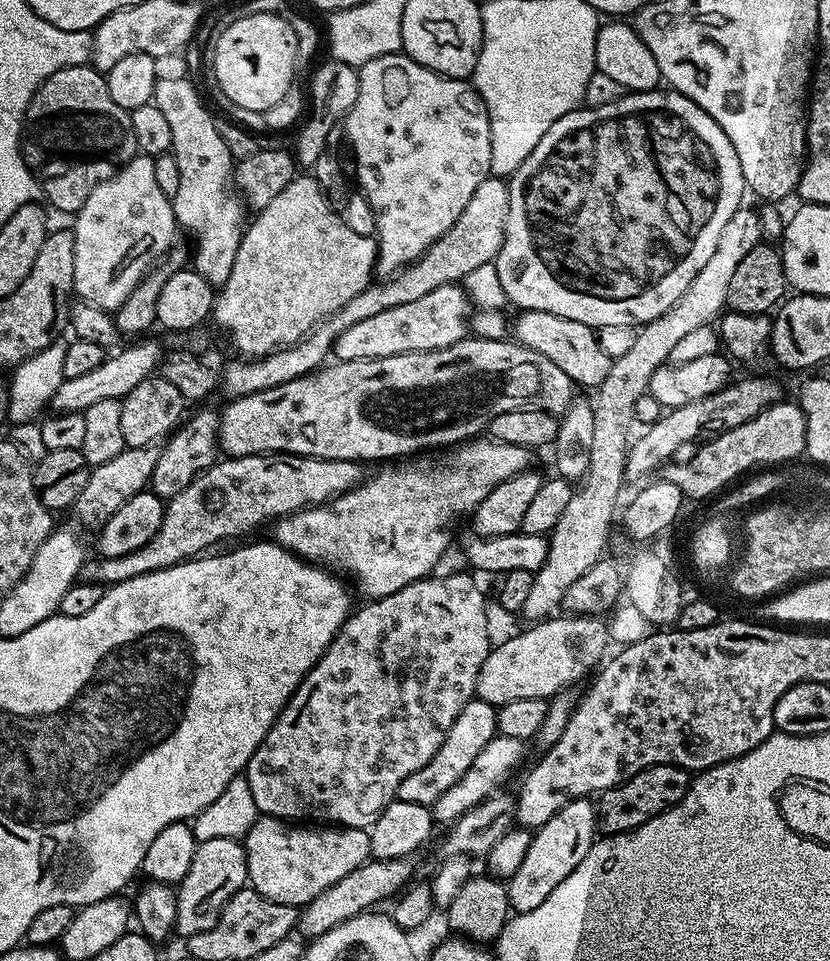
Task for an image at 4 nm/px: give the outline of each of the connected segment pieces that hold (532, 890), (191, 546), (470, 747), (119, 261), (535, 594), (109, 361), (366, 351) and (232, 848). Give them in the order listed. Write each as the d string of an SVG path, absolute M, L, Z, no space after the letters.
M591 799L573 800L550 822L532 832L530 850L526 850L526 858L522 858L522 866L506 882L508 885L508 906L513 913L529 912L542 906L546 898L550 898L554 886L562 882L578 867L578 862L590 854L590 846L598 839L598 825L596 823L596 806Z
M265 454L262 456L229 456L217 459L205 472L193 478L190 486L182 494L174 494L164 506L164 517L158 534L146 546L122 558L100 556L92 560L85 559L79 579L86 584L111 586L121 584L130 578L138 578L147 572L157 572L163 568L173 568L183 560L199 557L207 553L211 544L219 540L232 540L235 536L244 536L263 524L289 516L292 512L301 512L303 508L315 508L317 504L326 504L336 496L356 488L366 479L365 465L359 460L319 460L309 456L286 456L283 454Z
M479 698L466 702L466 706L462 706L462 714L454 718L454 726L450 726L446 742L438 746L438 754L434 754L434 758L430 758L430 762L426 762L422 770L414 770L414 774L409 774L403 780L402 786L398 786L396 791L396 799L430 806L435 800L442 798L442 794L446 794L446 790L450 790L450 786L454 786L454 782L458 782L458 778L466 774L474 757L485 748L486 742L497 736L496 709L497 705Z
M138 154L133 160L128 161L119 170L113 171L109 180L104 180L93 183L90 194L86 198L86 202L80 208L79 212L75 213L74 220L76 225L71 225L70 231L74 234L74 292L83 303L92 304L96 308L103 308L105 310L115 310L122 306L122 302L126 302L126 298L130 298L130 292L138 286L140 279L148 273L149 268L157 263L163 257L164 253L169 248L173 247L174 241L172 240L178 233L178 225L176 222L176 215L172 209L172 201L166 195L162 194L162 190L158 186L158 181L154 179L154 159L150 156Z
M741 206L734 210L730 222L726 222L718 237L714 254L710 254L710 259L704 263L702 270L694 274L694 282L686 286L682 298L678 298L678 302L674 302L674 306L670 306L666 314L654 318L648 324L639 325L629 352L622 354L622 358L613 360L606 378L602 378L602 382L596 385L592 400L594 435L590 446L590 466L582 483L573 491L562 518L558 518L558 526L554 526L548 536L548 557L534 574L536 581L526 597L523 619L528 619L528 622L549 619L563 605L566 590L605 555L608 531L612 528L612 519L615 516L617 519L618 505L621 503L620 487L625 487L626 484L624 467L634 439L632 428L636 424L635 403L648 391L654 370L669 363L674 345L683 336L698 330L698 326L719 321L728 303L728 287L730 278L734 278L734 270L738 270L742 258L746 258L746 254L750 254L750 250L757 248L764 239L760 214L755 207L752 209Z
M144 338L139 342L129 343L132 344L129 348L124 348L121 352L118 352L119 350L113 351L113 356L112 353L105 355L104 361L87 374L79 375L78 378L65 379L62 386L58 386L58 390L52 398L51 411L56 414L61 412L83 414L88 407L102 402L103 399L123 400L126 394L130 394L130 390L134 390L134 386L138 386L138 382L153 375L162 364L159 346L148 339L152 338Z
M459 283L438 286L414 302L391 306L343 330L332 343L331 355L337 361L390 358L394 354L410 354L454 346L470 332L470 301Z
M210 838L199 841L194 850L194 862L190 862L190 870L186 870L186 878L182 878L175 889L175 935L187 938L202 934L202 930L210 930L210 926L218 922L226 902L230 902L233 894L248 883L248 856L240 840Z

